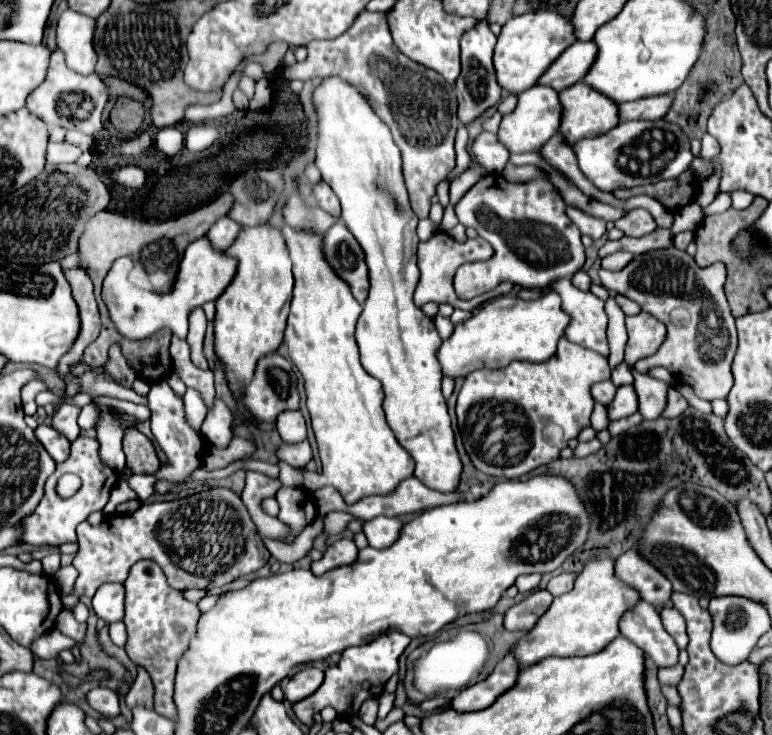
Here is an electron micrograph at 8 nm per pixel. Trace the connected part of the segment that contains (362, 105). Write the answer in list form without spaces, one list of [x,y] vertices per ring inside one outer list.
[[[334,76],[324,78],[322,84],[312,94],[312,104],[318,116],[318,144],[316,144],[316,166],[322,174],[322,180],[336,192],[342,204],[342,220],[348,230],[356,236],[366,254],[366,264],[370,270],[370,294],[364,302],[364,310],[356,324],[356,342],[360,346],[360,360],[366,372],[382,382],[384,388],[384,410],[386,420],[396,436],[396,440],[408,450],[416,462],[414,476],[438,492],[456,492],[462,474],[462,462],[454,444],[454,432],[450,416],[446,412],[446,400],[440,392],[440,364],[436,350],[442,344],[432,318],[428,318],[420,308],[414,306],[412,294],[420,278],[418,268],[418,236],[416,224],[418,216],[412,212],[408,192],[402,176],[402,156],[400,148],[392,140],[390,128],[372,112],[368,98],[346,84],[346,80]]]

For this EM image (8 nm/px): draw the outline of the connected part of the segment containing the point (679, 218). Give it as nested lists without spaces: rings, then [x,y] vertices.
[[[690,202],[688,206],[674,212],[674,224],[672,224],[670,232],[672,232],[672,236],[676,236],[678,232],[696,230],[700,222],[702,222],[702,208],[696,202]]]

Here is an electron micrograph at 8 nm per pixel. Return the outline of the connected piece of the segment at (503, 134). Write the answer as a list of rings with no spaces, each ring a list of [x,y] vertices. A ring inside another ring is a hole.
[[[532,86],[518,94],[516,108],[502,116],[498,140],[508,148],[510,154],[524,154],[524,152],[538,152],[558,130],[562,116],[562,106],[558,100],[558,92],[548,86]]]

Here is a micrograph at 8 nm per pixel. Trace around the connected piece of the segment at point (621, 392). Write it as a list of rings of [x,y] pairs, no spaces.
[[[620,386],[618,392],[616,392],[616,398],[608,406],[610,420],[620,420],[620,418],[626,418],[626,416],[630,416],[634,412],[638,412],[636,390],[632,386]]]

